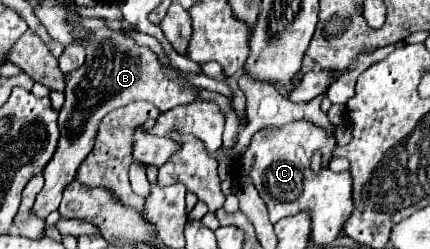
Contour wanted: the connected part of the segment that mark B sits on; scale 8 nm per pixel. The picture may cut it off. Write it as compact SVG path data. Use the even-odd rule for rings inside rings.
M84 19L84 27L88 27L88 31L96 31L96 49L92 49L92 65L84 65L72 75L66 75L66 103L58 115L58 147L44 169L46 183L36 195L32 207L32 215L40 219L46 219L52 211L58 209L62 191L70 181L74 181L76 167L92 149L96 127L106 113L134 101L150 101L158 111L168 111L196 99L194 91L166 79L166 75L160 71L156 53L152 53L148 47L140 47L130 37L108 29L100 19Z

